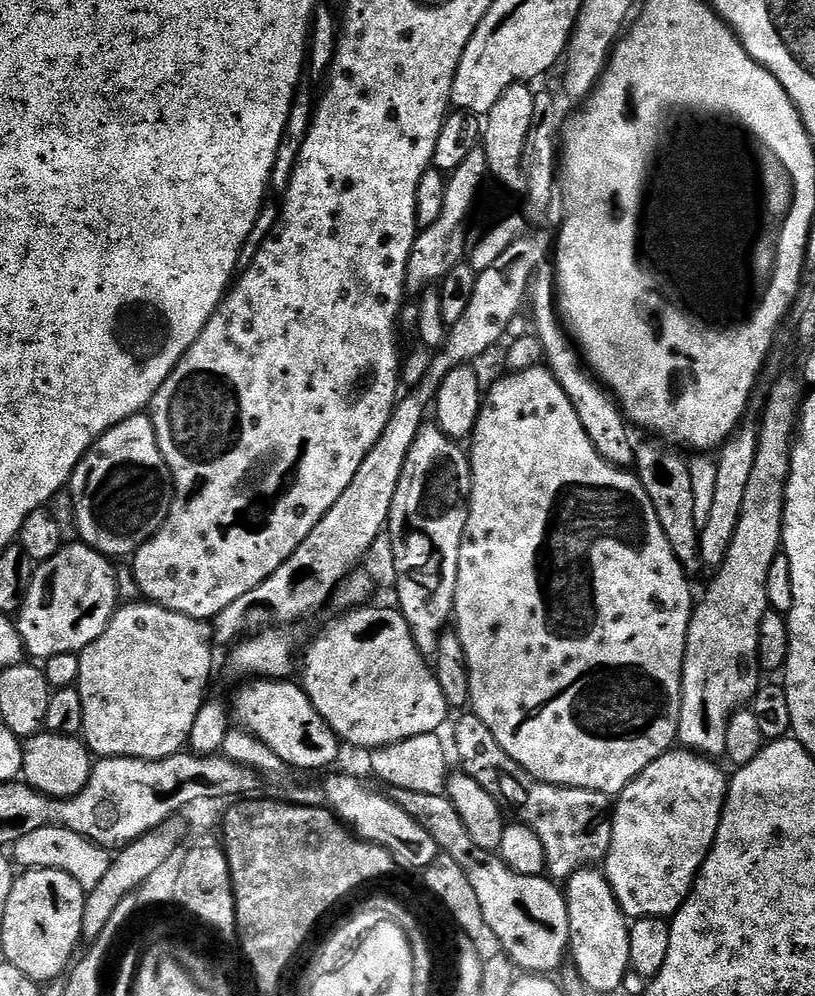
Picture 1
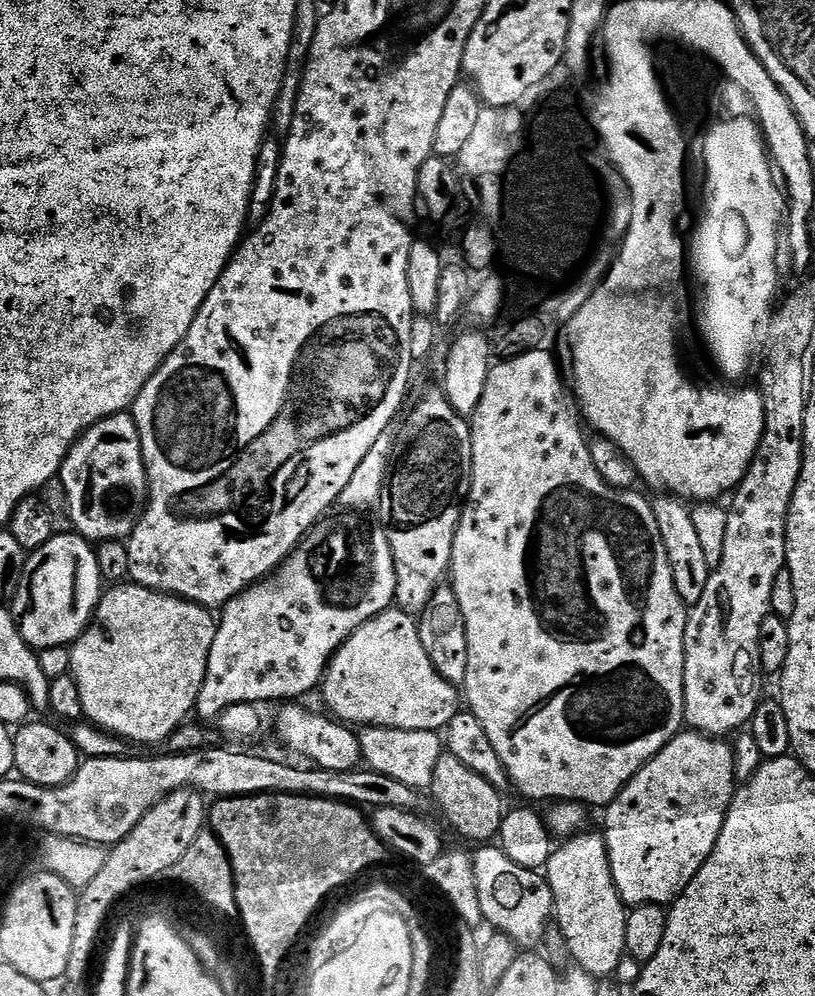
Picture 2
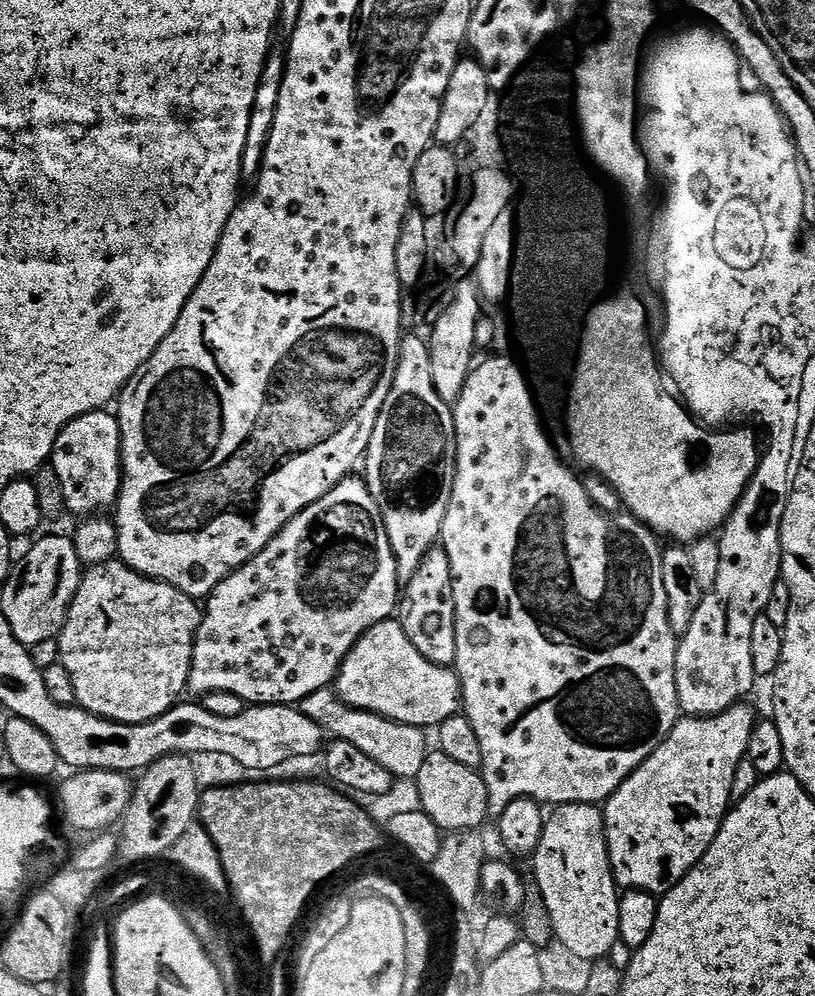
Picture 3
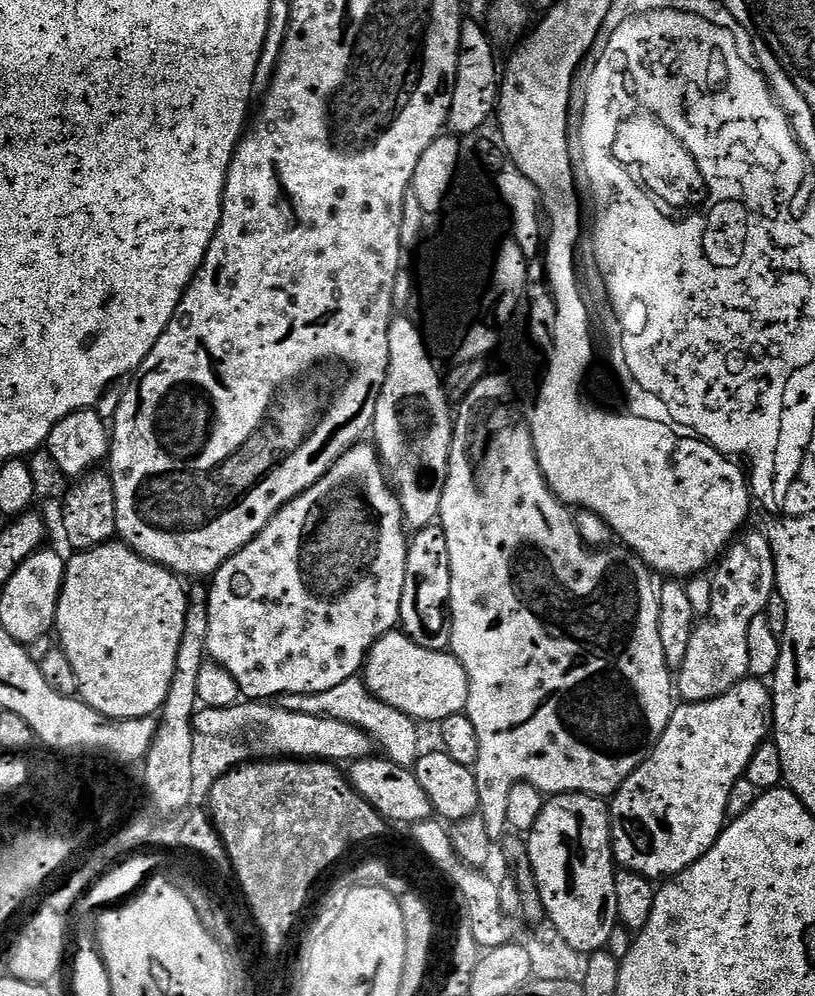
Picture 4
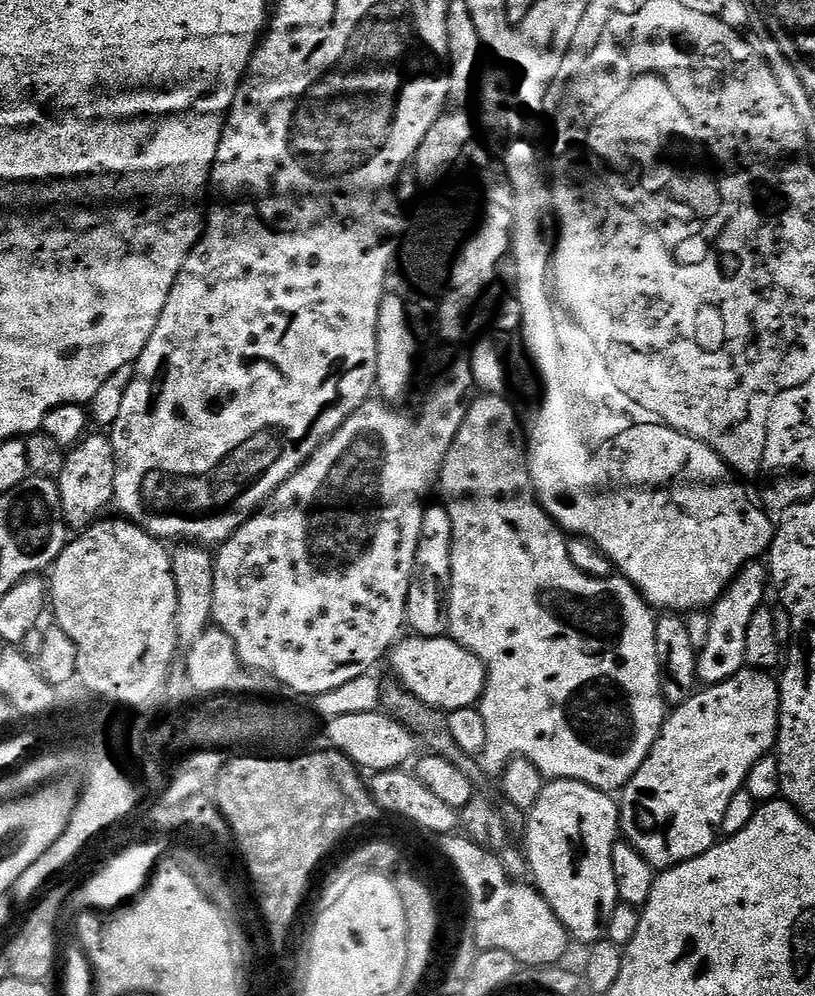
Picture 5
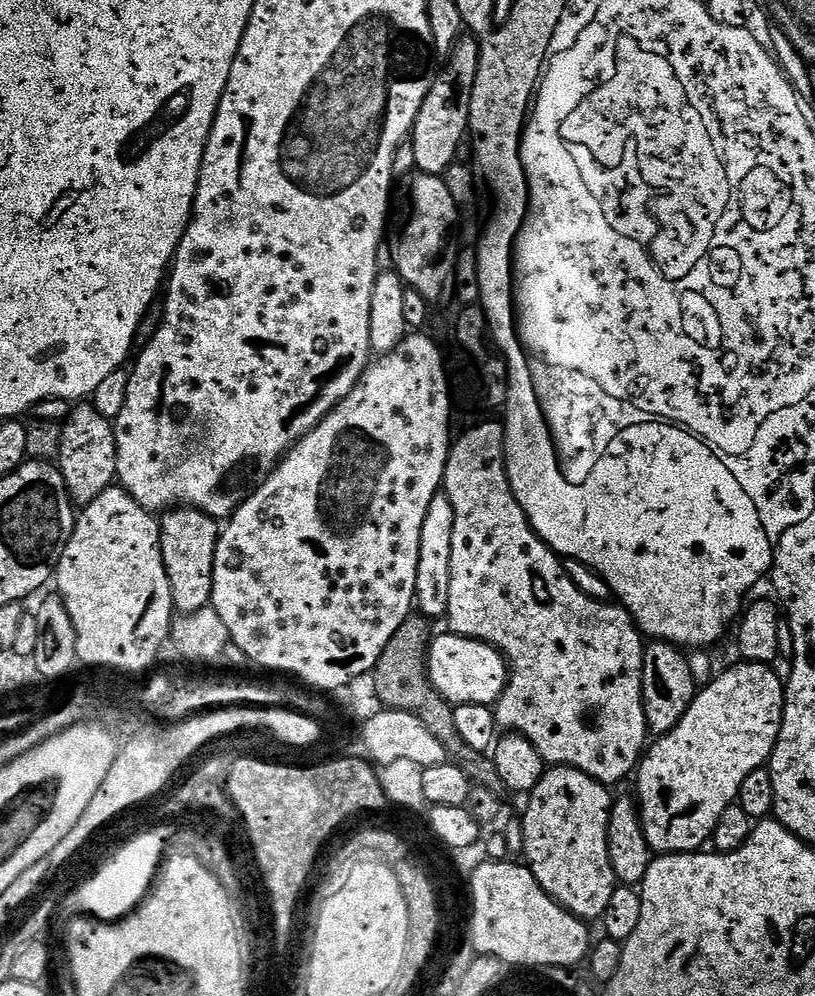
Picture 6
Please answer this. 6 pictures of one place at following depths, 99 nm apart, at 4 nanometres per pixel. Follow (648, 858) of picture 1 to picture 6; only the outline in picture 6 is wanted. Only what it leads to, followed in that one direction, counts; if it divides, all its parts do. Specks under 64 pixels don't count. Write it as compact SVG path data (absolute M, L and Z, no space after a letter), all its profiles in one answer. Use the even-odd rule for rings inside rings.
M736 662L733 668L725 667L723 671L717 675L715 680L703 685L697 691L696 697L690 702L690 706L686 710L686 714L682 718L682 722L678 722L678 726L674 726L674 730L670 730L667 734L659 737L641 756L639 765L634 773L634 781L636 780L635 799L638 801L640 810L640 821L642 822L642 830L646 834L646 842L652 847L653 853L656 854L679 854L682 852L699 852L711 841L714 834L714 826L718 826L718 818L722 818L722 814L731 804L737 803L742 781L750 774L754 774L754 770L765 767L768 761L772 759L772 751L778 742L778 734L780 727L784 721L784 689L785 681L780 680L780 676L775 671L775 667L767 664L749 664L747 662Z

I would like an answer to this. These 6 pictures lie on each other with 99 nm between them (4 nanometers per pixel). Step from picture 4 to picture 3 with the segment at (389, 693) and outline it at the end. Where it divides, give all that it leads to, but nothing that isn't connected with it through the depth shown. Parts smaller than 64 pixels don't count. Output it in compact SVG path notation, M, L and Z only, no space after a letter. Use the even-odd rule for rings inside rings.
M396 618L383 620L352 647L334 688L351 707L425 730L435 729L462 708L460 677L451 667L422 658Z

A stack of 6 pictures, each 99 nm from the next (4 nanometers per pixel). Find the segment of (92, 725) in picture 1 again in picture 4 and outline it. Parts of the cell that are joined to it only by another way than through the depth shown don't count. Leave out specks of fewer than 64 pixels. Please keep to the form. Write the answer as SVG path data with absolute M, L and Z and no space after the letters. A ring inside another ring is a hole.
M109 542L96 548L77 551L67 557L64 566L64 581L58 598L58 614L56 615L55 635L58 637L59 647L64 649L66 658L70 658L70 666L74 666L74 674L78 674L78 696L85 704L98 710L112 720L141 720L144 716L156 716L161 711L166 698L170 694L170 686L174 682L176 663L178 662L178 648L182 646L184 627L186 626L186 610L188 609L188 592L185 581L176 573L155 564L153 560L145 560L134 549L123 542Z

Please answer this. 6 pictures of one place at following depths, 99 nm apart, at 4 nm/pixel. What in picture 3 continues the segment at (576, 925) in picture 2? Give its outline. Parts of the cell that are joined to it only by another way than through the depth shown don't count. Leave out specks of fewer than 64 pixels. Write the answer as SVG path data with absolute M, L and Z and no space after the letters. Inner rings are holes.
M561 804L544 822L542 842L538 842L530 863L536 871L534 883L540 887L546 910L554 921L556 940L582 959L595 962L609 955L618 934L618 906L621 893L612 877L604 814L594 804Z

